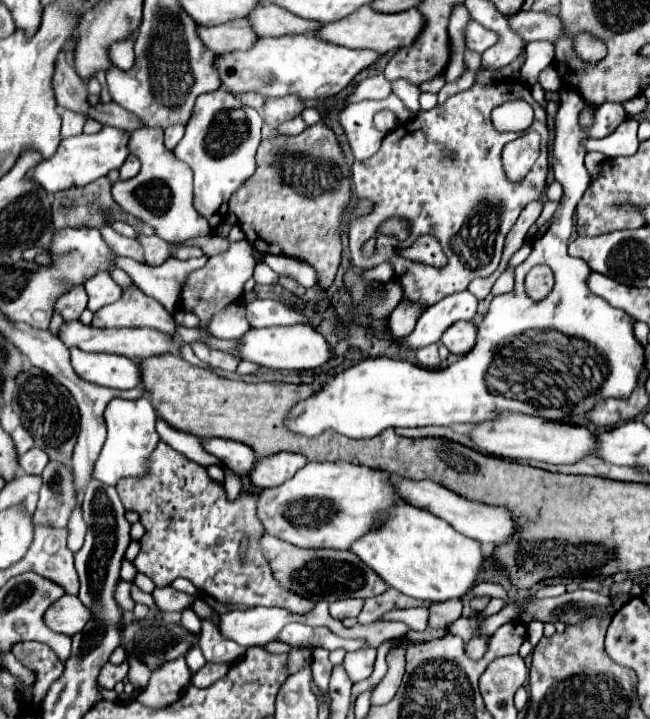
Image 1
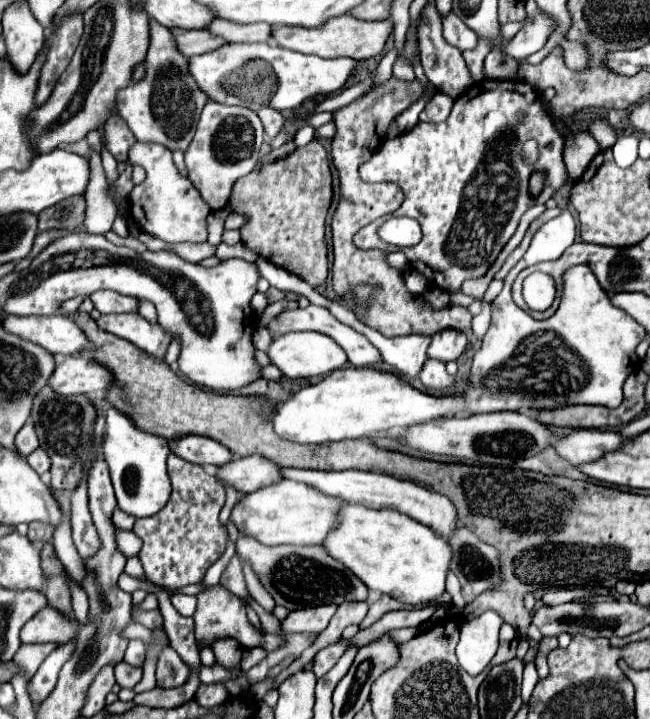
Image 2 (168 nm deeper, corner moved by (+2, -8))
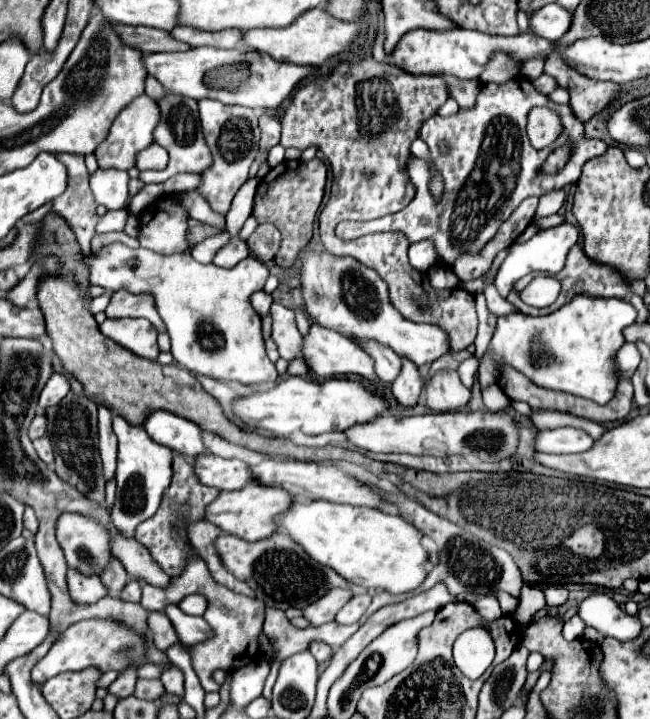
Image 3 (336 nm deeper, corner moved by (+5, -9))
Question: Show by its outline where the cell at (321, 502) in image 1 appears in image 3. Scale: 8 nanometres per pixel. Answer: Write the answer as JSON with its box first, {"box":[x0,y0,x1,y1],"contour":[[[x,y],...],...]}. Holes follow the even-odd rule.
{"box":[205,481,293,541],"contour":[[[251,481],[245,485],[245,489],[221,491],[217,501],[211,501],[205,507],[205,521],[221,527],[229,535],[259,541],[261,537],[269,537],[277,531],[277,525],[273,525],[273,517],[289,509],[291,503],[293,499],[287,493],[281,493],[281,489],[265,489],[263,485],[257,485],[257,481]]]}

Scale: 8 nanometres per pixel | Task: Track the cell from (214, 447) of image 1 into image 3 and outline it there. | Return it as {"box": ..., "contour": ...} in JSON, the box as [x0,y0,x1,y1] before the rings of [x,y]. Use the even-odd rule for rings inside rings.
{"box":[143,411,205,457],"contour":[[[151,411],[143,423],[143,429],[153,437],[153,441],[167,445],[169,449],[181,453],[181,455],[191,455],[197,457],[205,453],[205,445],[201,441],[201,429],[175,413],[169,411]]]}

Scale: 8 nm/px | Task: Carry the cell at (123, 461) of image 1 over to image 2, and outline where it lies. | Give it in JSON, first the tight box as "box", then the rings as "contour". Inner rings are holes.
{"box":[104,408,170,516],"contour":[[[108,408],[106,412],[106,434],[104,434],[104,460],[110,470],[112,486],[116,492],[118,506],[136,516],[152,516],[164,504],[168,502],[170,496],[170,480],[166,474],[166,458],[170,454],[168,440],[156,434],[148,434],[140,430],[130,416],[116,408]]]}

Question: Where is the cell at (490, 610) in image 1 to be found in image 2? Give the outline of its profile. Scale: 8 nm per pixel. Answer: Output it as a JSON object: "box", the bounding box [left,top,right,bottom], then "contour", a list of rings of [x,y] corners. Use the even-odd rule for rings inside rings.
{"box":[456,610,504,674],"contour":[[[492,610],[462,622],[456,656],[468,674],[480,674],[490,664],[498,650],[498,630],[502,624],[504,620]]]}

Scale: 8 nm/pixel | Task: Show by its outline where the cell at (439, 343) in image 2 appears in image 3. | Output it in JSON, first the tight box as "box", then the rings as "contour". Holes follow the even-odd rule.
{"box":[301,249,449,367],"contour":[[[305,249],[301,255],[301,297],[307,315],[313,323],[335,329],[341,335],[355,339],[357,343],[377,341],[391,347],[397,355],[411,359],[417,367],[431,365],[443,353],[449,351],[449,343],[443,329],[437,325],[419,325],[405,319],[389,301],[387,283],[367,265],[353,257],[339,257],[327,251]]]}

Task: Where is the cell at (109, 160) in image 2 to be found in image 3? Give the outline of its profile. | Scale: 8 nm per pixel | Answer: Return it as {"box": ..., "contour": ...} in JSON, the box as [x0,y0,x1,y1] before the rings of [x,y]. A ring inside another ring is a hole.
{"box":[91,169,129,209],"contour":[[[99,169],[91,175],[91,191],[95,195],[95,201],[99,205],[105,205],[107,209],[123,209],[125,207],[127,183],[129,183],[127,171]]]}

